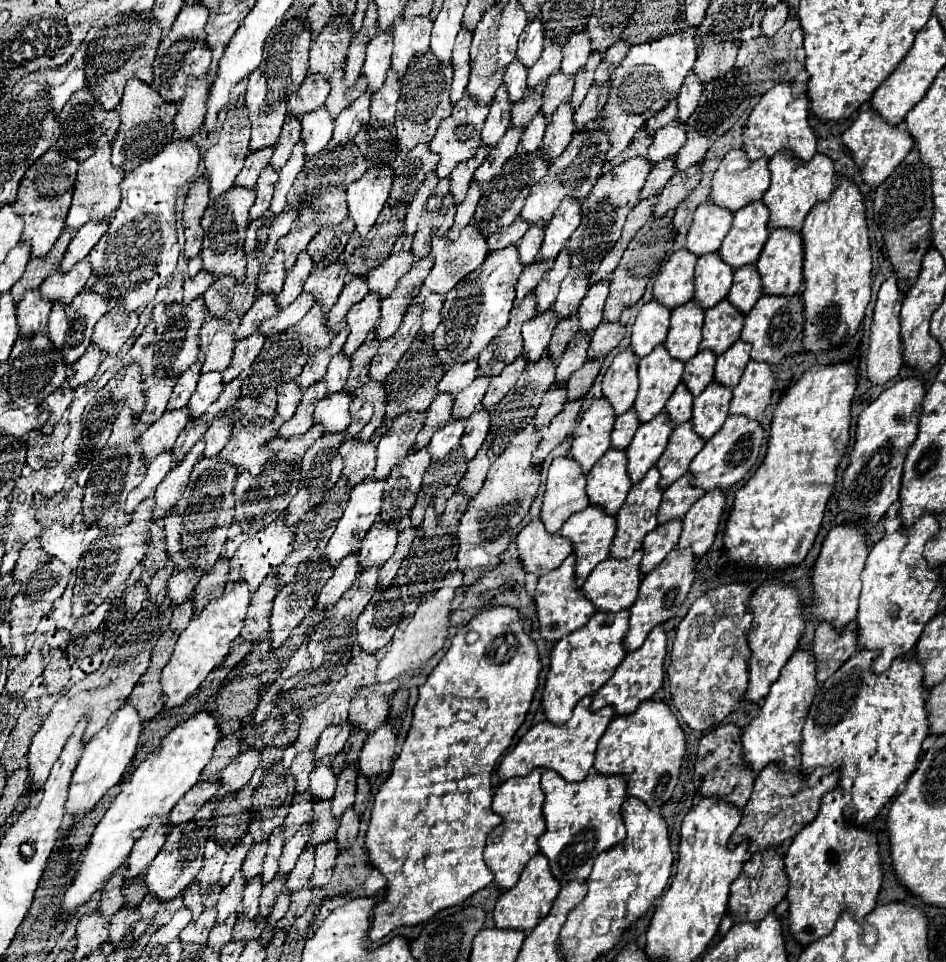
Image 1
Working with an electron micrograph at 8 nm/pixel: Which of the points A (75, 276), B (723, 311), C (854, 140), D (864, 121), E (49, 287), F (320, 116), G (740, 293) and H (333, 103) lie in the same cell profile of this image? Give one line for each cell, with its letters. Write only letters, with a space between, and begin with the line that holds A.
A E
B
C D
F
G
H

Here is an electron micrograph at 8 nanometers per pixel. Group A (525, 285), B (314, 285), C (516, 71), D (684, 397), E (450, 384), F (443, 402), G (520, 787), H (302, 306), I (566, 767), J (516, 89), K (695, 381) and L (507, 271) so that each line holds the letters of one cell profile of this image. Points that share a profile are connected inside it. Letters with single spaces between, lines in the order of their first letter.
A
B
C J
D
E
F
G
H
I
K
L

